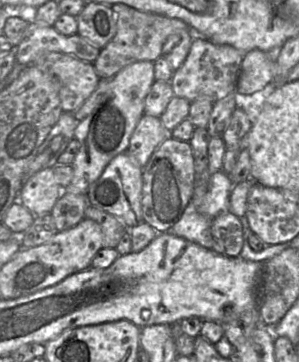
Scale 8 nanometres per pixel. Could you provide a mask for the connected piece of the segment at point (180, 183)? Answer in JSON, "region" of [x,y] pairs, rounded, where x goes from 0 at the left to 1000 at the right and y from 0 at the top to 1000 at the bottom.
{"region":[[[562,376],[475,461],[475,599],[525,644],[559,641],[602,605],[635,561],[659,478],[642,409],[625,390]]]}

